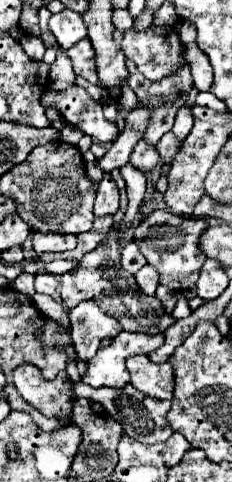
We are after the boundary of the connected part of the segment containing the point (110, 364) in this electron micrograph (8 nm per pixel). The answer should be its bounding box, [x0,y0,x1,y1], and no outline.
[82,332,162,388]

